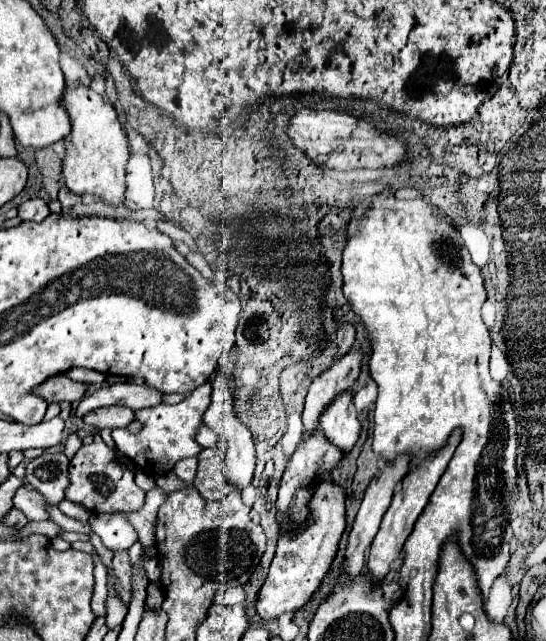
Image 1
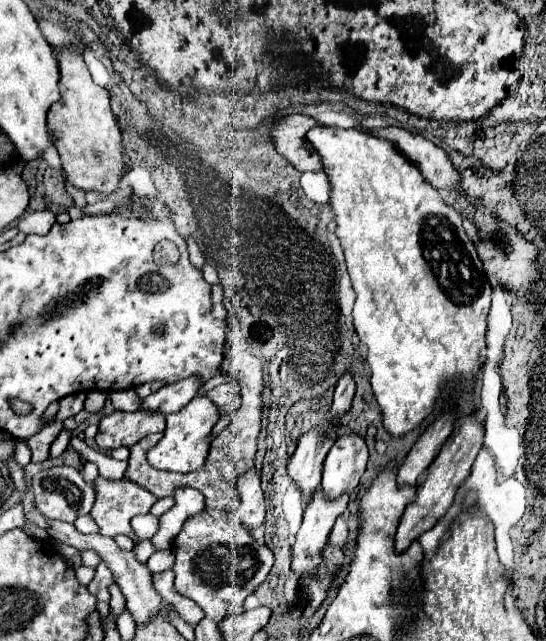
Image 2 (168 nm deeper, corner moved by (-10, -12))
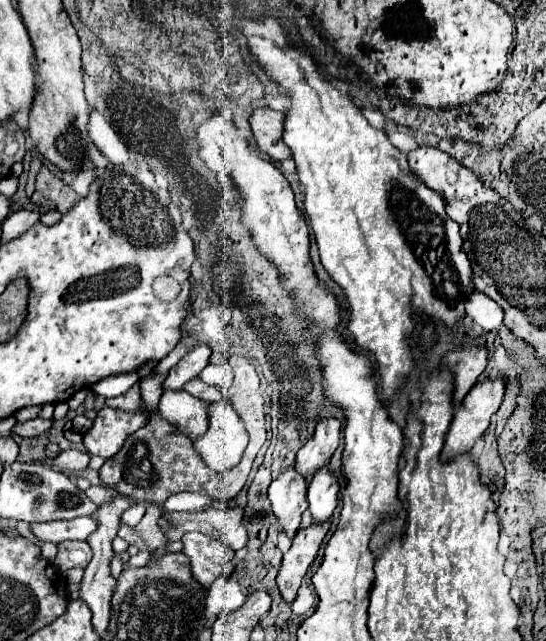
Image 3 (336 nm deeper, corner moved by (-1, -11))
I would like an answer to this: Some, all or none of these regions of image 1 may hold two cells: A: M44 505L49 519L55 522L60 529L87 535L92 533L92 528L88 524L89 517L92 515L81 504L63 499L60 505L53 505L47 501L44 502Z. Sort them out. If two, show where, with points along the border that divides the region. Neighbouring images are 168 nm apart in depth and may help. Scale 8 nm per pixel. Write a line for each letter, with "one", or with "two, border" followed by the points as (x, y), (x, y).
A: two, border (58, 505), (58, 509), (67, 516), (87, 523)

